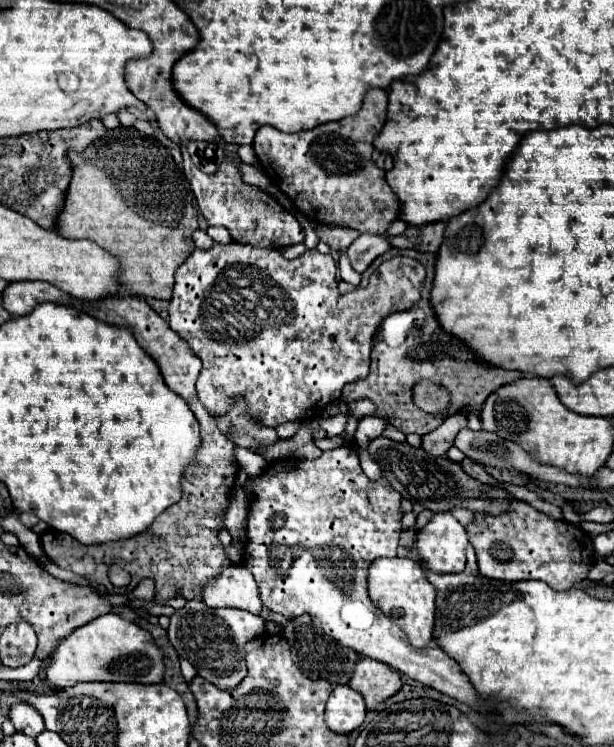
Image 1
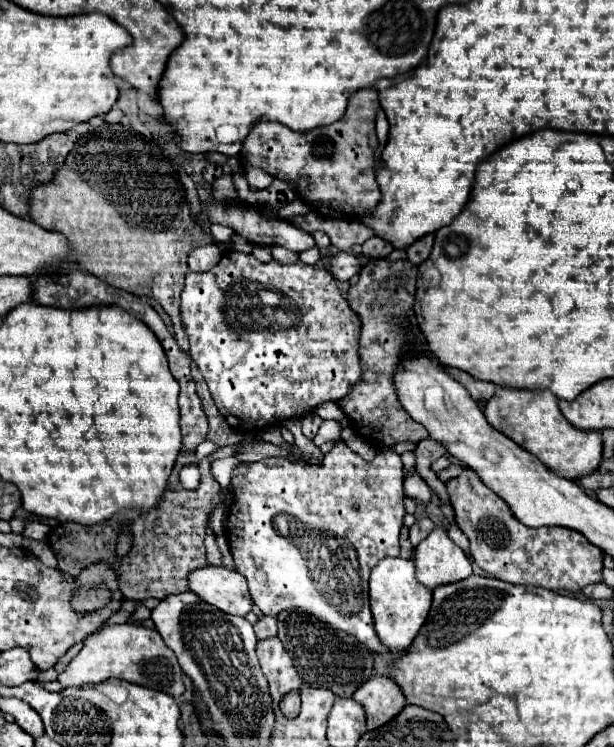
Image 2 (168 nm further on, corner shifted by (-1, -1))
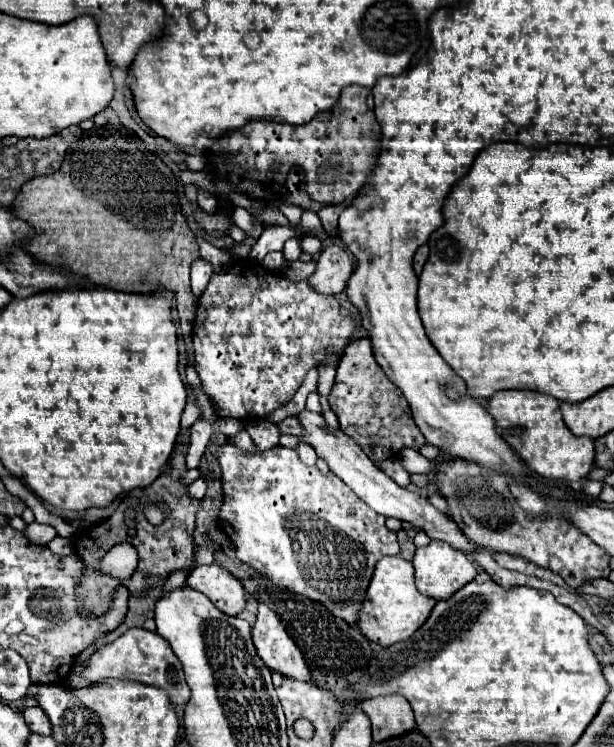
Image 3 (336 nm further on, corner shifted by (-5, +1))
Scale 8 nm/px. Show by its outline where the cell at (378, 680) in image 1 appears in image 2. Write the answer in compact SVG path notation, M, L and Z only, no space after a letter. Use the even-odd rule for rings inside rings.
M373 674L363 686L359 686L353 698L367 712L367 730L383 726L383 722L389 722L393 714L399 714L399 710L405 706L405 698L397 682L379 674Z

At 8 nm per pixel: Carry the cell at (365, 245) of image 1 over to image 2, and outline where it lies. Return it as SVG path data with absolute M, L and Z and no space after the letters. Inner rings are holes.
M337 252L333 258L331 258L331 270L333 270L333 276L339 278L339 280L349 280L351 276L359 274L361 270L361 260L351 254L351 252Z

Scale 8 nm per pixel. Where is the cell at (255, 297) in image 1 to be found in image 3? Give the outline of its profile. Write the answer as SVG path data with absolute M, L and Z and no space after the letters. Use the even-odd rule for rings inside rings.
M245 260L235 264L227 274L215 274L199 298L193 324L195 370L219 418L249 418L253 422L289 400L311 368L319 368L331 356L339 356L353 332L355 322L341 316L335 296L317 294L307 280L291 282L279 272L265 272L257 262Z

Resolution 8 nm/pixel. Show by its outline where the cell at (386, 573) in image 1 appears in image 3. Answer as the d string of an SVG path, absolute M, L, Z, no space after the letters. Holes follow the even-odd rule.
M387 556L387 558L381 558L375 566L373 578L369 582L369 588L357 618L359 622L357 628L367 640L379 646L391 646L395 642L407 640L429 618L433 606L435 606L435 600L423 596L415 588L413 564L403 560L401 556Z

